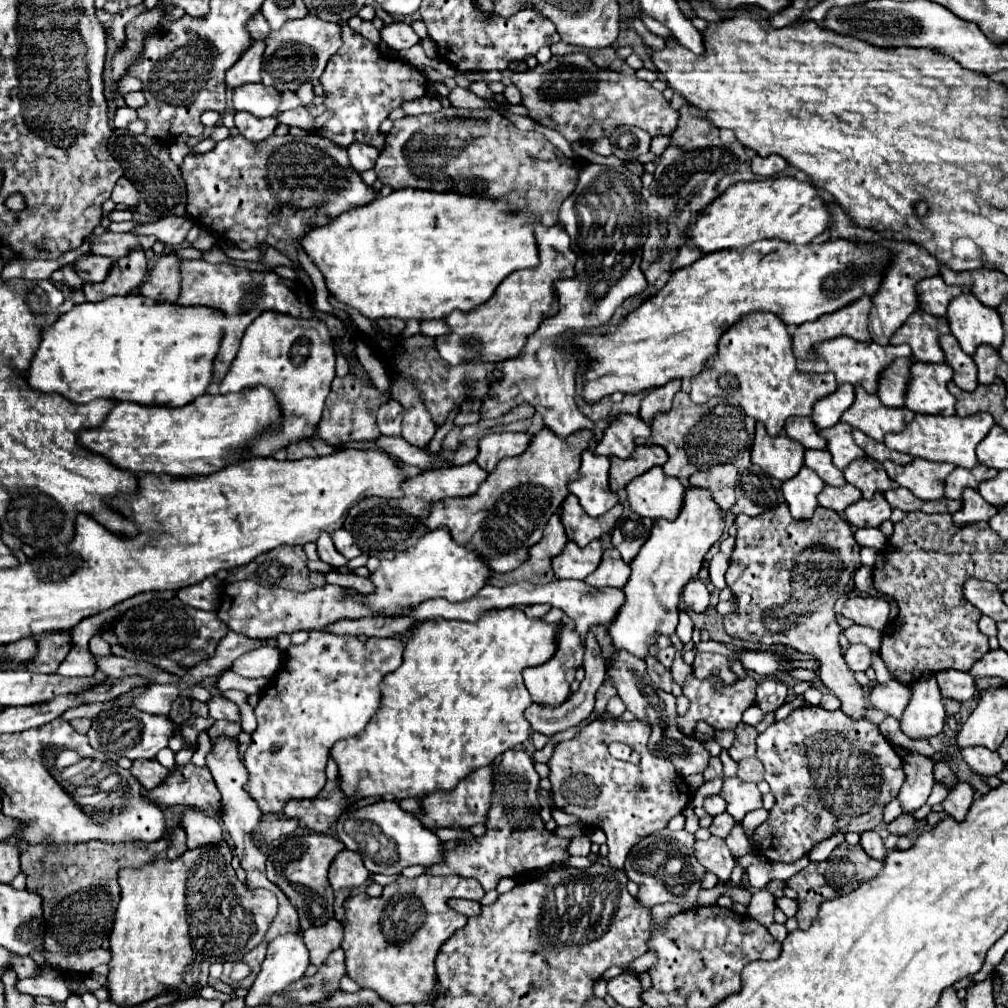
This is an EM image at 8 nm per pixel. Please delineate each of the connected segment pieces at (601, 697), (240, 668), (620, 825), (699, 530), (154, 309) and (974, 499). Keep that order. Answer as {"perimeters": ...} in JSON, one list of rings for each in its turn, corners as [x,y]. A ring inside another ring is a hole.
{"perimeters":[[[[602,684],[602,688],[598,690],[598,694],[596,694],[596,708],[594,708],[594,712],[592,712],[592,716],[588,718],[588,722],[592,722],[594,718],[598,718],[606,708],[604,708],[604,704],[612,698],[612,696],[616,696],[616,690],[610,686],[610,684]]],[[[272,646],[256,648],[244,656],[240,656],[232,670],[246,678],[272,678],[282,666],[282,652]]],[[[594,720],[572,740],[560,742],[550,758],[552,798],[568,814],[576,814],[586,826],[604,830],[610,848],[610,866],[622,870],[624,862],[640,838],[666,828],[668,820],[690,804],[690,788],[678,776],[674,764],[666,758],[652,756],[646,748],[650,726],[634,720]],[[624,742],[640,754],[640,764],[616,760],[608,754],[606,744]]],[[[688,484],[682,498],[682,510],[676,520],[654,520],[648,542],[630,562],[632,576],[624,586],[626,602],[616,620],[608,626],[616,646],[644,658],[648,652],[646,640],[650,636],[675,633],[679,622],[680,592],[690,578],[696,578],[706,552],[722,538],[722,534],[724,518],[720,516],[720,506],[714,502],[712,492]]],[[[140,294],[112,296],[100,302],[76,304],[56,324],[42,330],[42,340],[26,370],[26,382],[42,394],[60,394],[76,404],[106,398],[114,402],[136,402],[142,406],[184,406],[202,396],[212,382],[212,364],[220,348],[224,314],[206,306],[176,306],[156,302]]],[[[964,488],[962,492],[962,508],[954,514],[954,522],[956,526],[966,526],[966,524],[974,524],[974,522],[982,522],[982,520],[990,520],[998,508],[988,504],[978,490],[974,488]]]]}

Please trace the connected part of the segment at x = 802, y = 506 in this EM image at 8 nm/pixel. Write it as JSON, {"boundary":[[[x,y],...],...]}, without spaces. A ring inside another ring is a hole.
{"boundary":[[[802,468],[794,478],[782,484],[784,498],[790,506],[790,514],[794,520],[808,520],[818,508],[816,496],[824,488],[824,482],[810,468]]]}

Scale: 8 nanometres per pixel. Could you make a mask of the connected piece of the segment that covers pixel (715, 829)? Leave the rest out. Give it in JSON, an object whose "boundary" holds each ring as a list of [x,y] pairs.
{"boundary":[[[724,812],[724,814],[720,814],[720,816],[714,816],[712,826],[710,826],[710,832],[712,832],[714,836],[718,836],[718,838],[726,838],[734,824],[736,824],[734,818],[728,818],[728,812]]]}

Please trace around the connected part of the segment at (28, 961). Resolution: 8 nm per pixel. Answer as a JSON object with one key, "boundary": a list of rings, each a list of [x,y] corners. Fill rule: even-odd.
{"boundary":[[[12,954],[12,970],[18,974],[18,978],[28,978],[36,974],[36,962],[30,956]]]}

